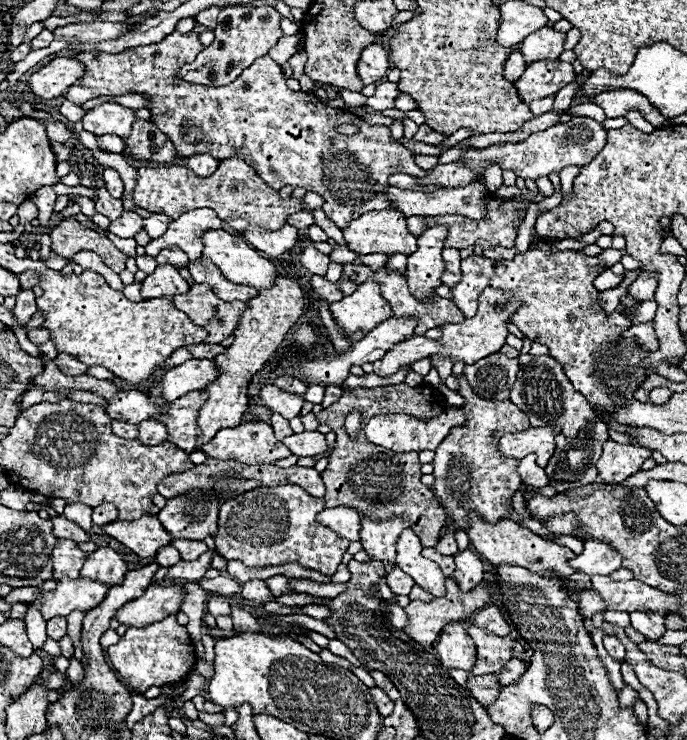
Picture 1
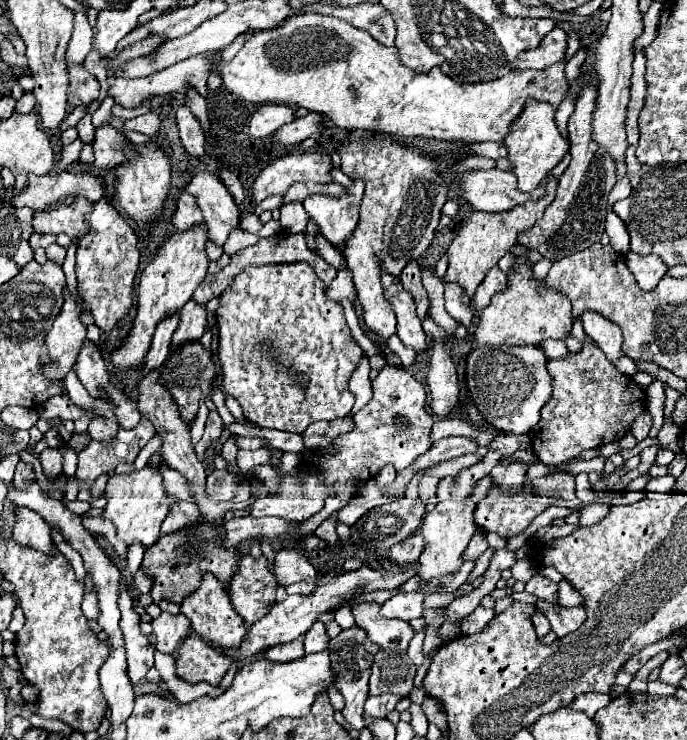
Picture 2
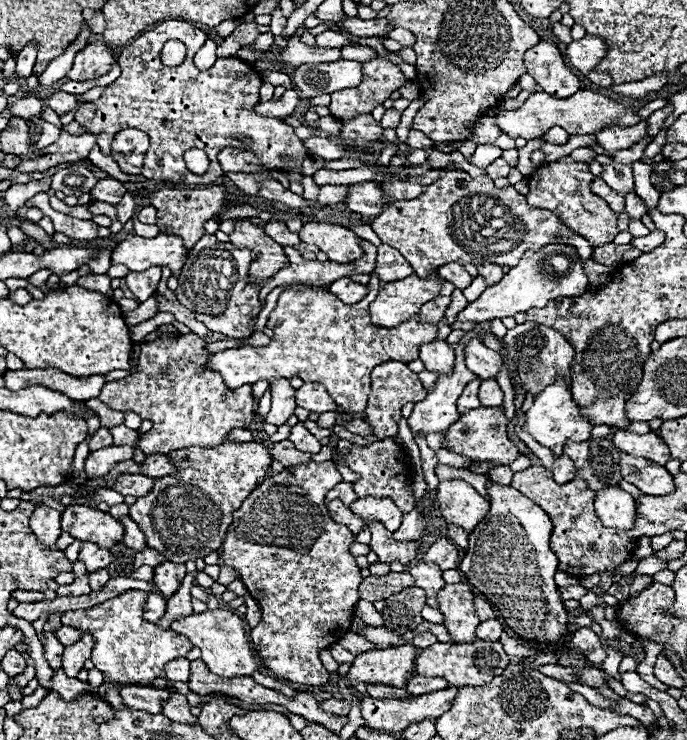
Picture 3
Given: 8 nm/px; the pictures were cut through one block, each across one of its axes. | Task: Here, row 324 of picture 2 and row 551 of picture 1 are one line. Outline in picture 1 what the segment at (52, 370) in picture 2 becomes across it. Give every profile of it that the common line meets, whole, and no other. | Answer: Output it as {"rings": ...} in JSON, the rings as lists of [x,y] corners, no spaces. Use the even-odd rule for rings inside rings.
{"rings":[[[58,540],[54,552],[52,552],[52,564],[54,564],[54,576],[56,580],[60,580],[62,576],[68,578],[78,578],[80,568],[84,566],[84,562],[88,554],[84,550],[78,548],[76,542],[72,540]]]}

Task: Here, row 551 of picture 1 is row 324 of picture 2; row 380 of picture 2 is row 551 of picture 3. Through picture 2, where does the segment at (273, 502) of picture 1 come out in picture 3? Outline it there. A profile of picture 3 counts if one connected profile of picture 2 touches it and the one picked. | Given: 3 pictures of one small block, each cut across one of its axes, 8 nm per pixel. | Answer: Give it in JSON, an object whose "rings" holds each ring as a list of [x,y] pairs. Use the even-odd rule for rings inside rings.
{"rings":[[[332,460],[288,466],[272,474],[234,512],[234,522],[228,528],[220,552],[224,564],[240,574],[250,596],[262,608],[260,624],[250,630],[250,644],[254,654],[260,656],[260,664],[280,680],[306,686],[322,686],[330,680],[330,674],[320,662],[320,652],[336,644],[346,630],[350,630],[354,606],[356,600],[360,600],[358,586],[360,580],[364,580],[356,558],[348,552],[354,534],[348,532],[346,526],[324,518],[324,494],[338,482],[342,482],[342,476]]]}

